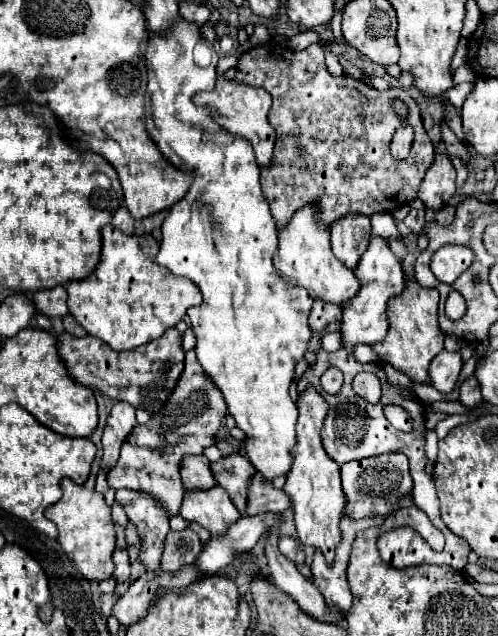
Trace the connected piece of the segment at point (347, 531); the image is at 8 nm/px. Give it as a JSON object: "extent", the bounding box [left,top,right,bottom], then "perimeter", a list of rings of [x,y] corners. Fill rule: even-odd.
{"extent":[310,516,385,612],"perimeter":[[[344,516],[340,522],[342,544],[336,550],[334,566],[326,566],[322,552],[314,554],[314,562],[310,568],[312,584],[316,584],[316,588],[324,596],[324,600],[328,600],[328,604],[336,604],[336,608],[340,608],[340,612],[348,612],[348,608],[352,604],[352,592],[350,592],[346,572],[352,550],[352,540],[354,540],[356,532],[362,532],[370,527],[379,527],[385,519],[385,517],[377,516],[352,520],[352,518]]]}

